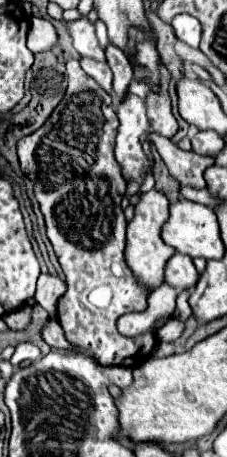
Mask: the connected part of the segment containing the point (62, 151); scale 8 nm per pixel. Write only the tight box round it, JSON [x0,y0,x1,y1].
[18,60,148,364]

